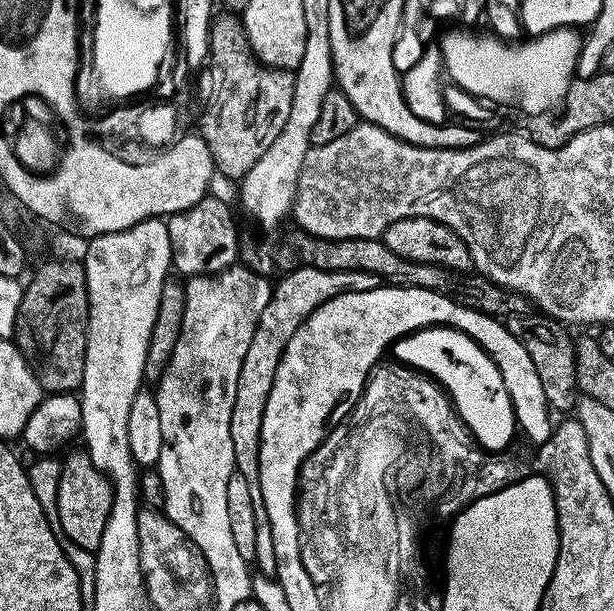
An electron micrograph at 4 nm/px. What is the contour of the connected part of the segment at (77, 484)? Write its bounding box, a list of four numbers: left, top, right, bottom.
[58,451,113,552]

